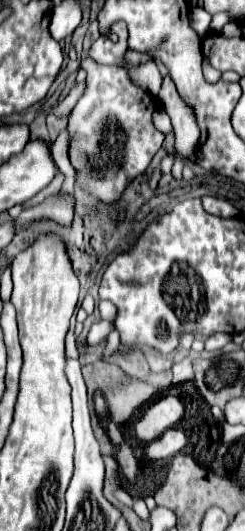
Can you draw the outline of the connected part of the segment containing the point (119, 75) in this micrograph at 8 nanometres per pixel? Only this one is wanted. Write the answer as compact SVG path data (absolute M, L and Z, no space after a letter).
M87 59L81 61L81 69L87 71L87 79L85 93L73 107L67 121L69 159L75 169L77 183L101 203L113 205L121 199L125 187L149 167L151 159L161 149L165 135L159 133L151 121L157 101L141 87L133 85L125 69Z

